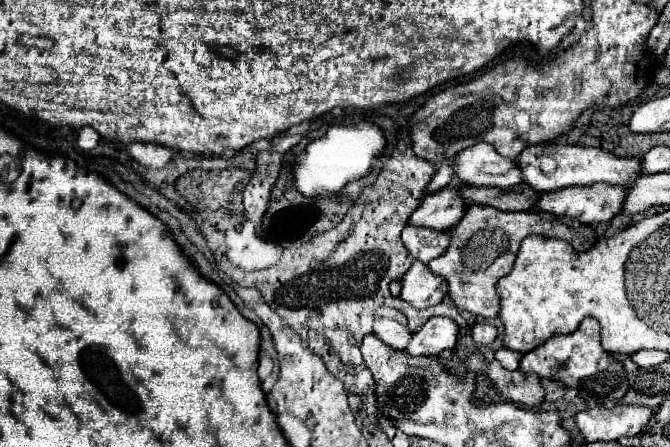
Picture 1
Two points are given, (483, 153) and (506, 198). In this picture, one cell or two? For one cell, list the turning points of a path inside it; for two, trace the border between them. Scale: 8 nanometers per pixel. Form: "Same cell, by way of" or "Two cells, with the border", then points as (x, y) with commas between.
Two cells, with the border (465, 185), (473, 187), (491, 186), (509, 188), (519, 186), (523, 182)

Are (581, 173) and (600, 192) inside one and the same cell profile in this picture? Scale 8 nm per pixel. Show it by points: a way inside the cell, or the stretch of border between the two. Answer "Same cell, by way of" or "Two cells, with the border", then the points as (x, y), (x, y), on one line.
Two cells, with the border (541, 193), (559, 191), (560, 188), (595, 185), (595, 183), (600, 182), (608, 183), (609, 185), (623, 186), (628, 188)

